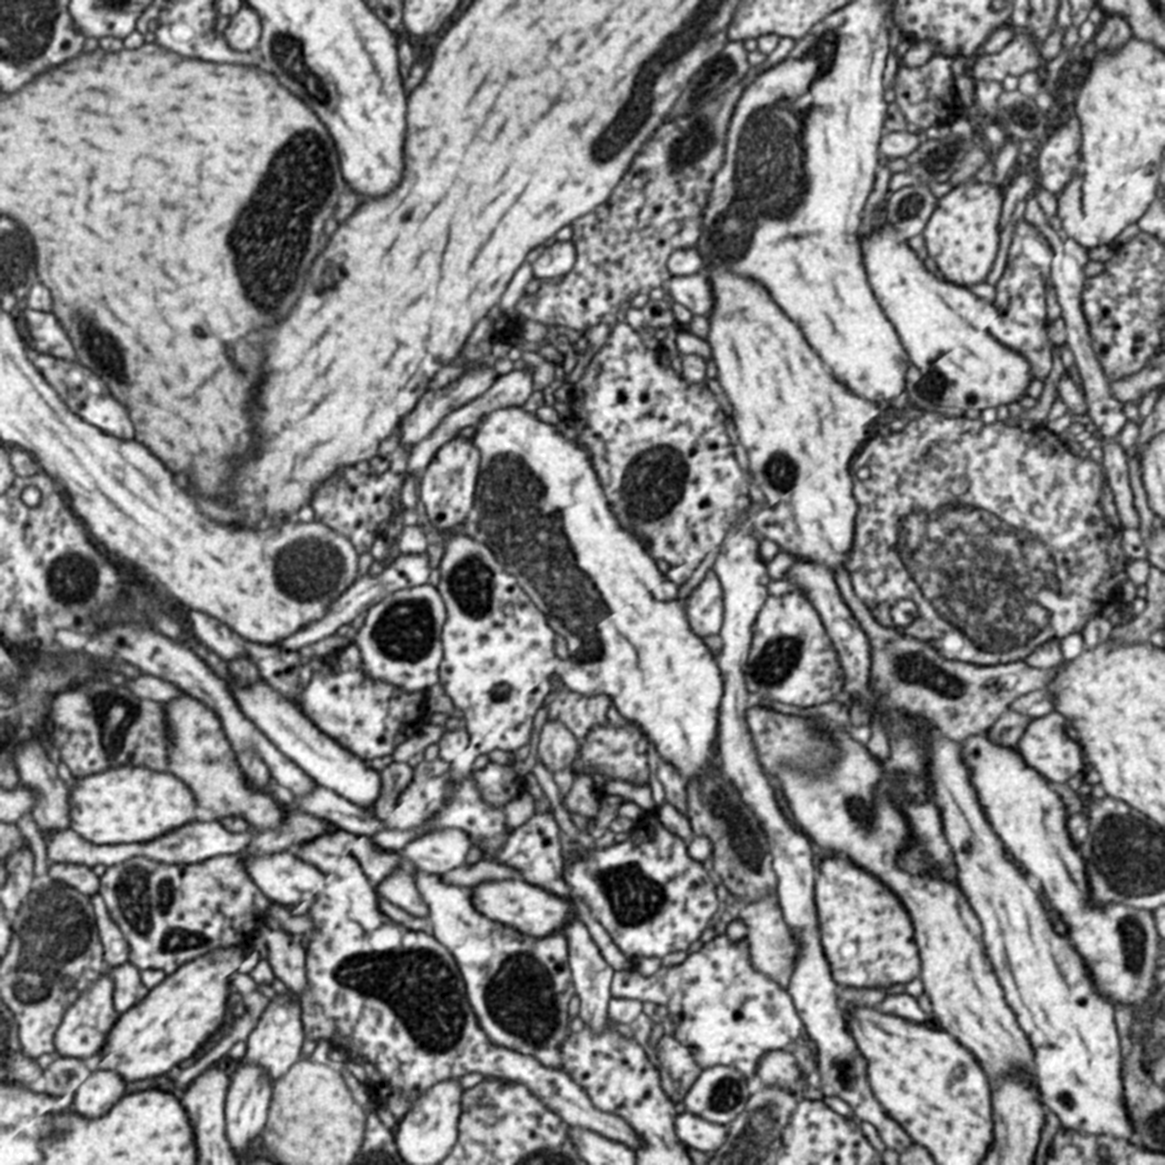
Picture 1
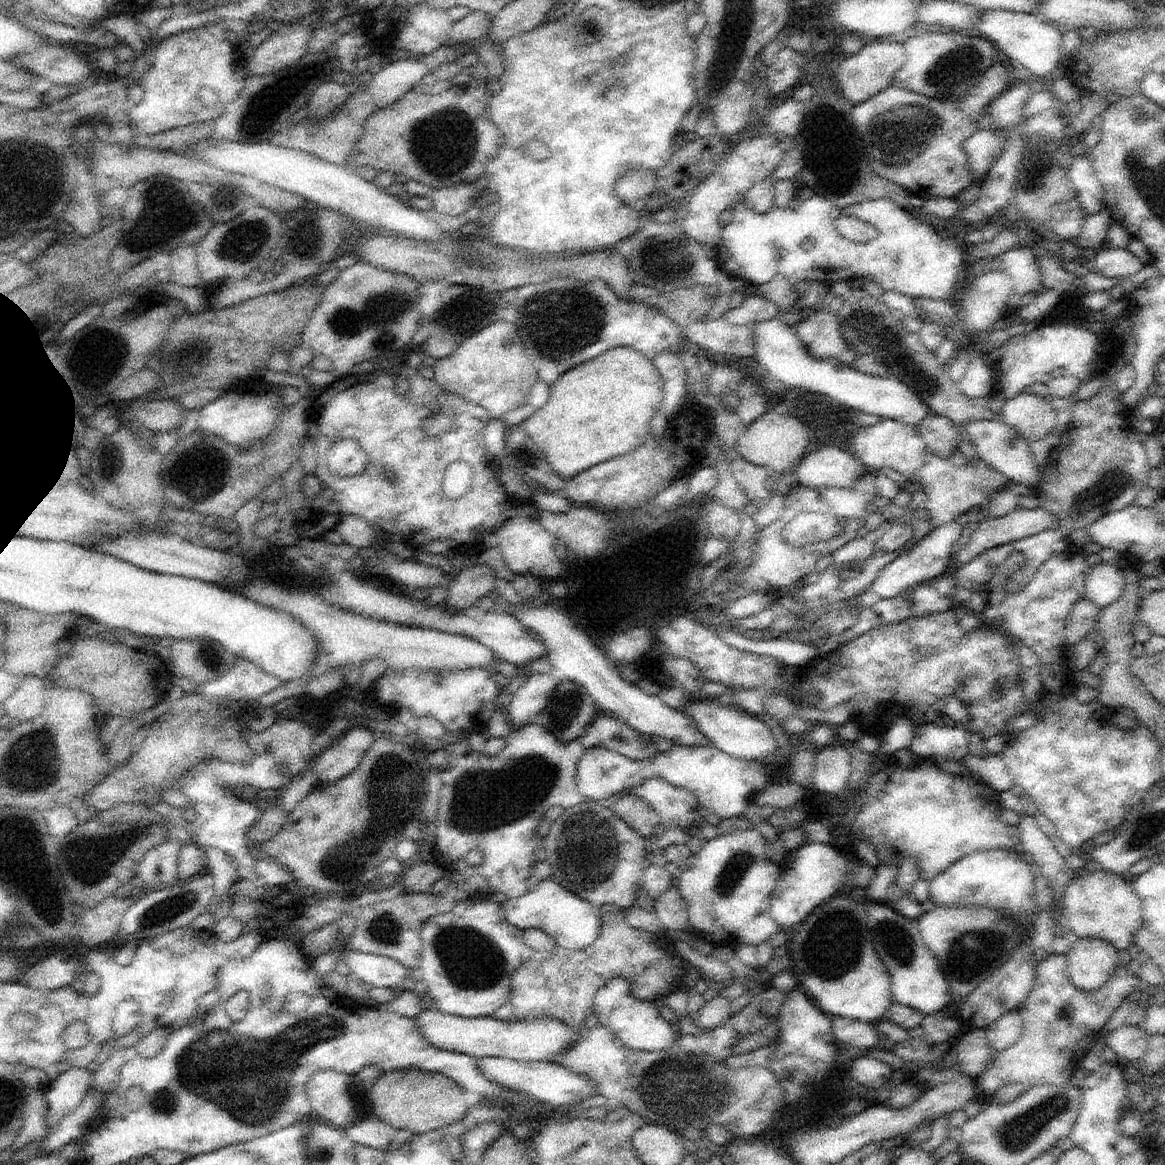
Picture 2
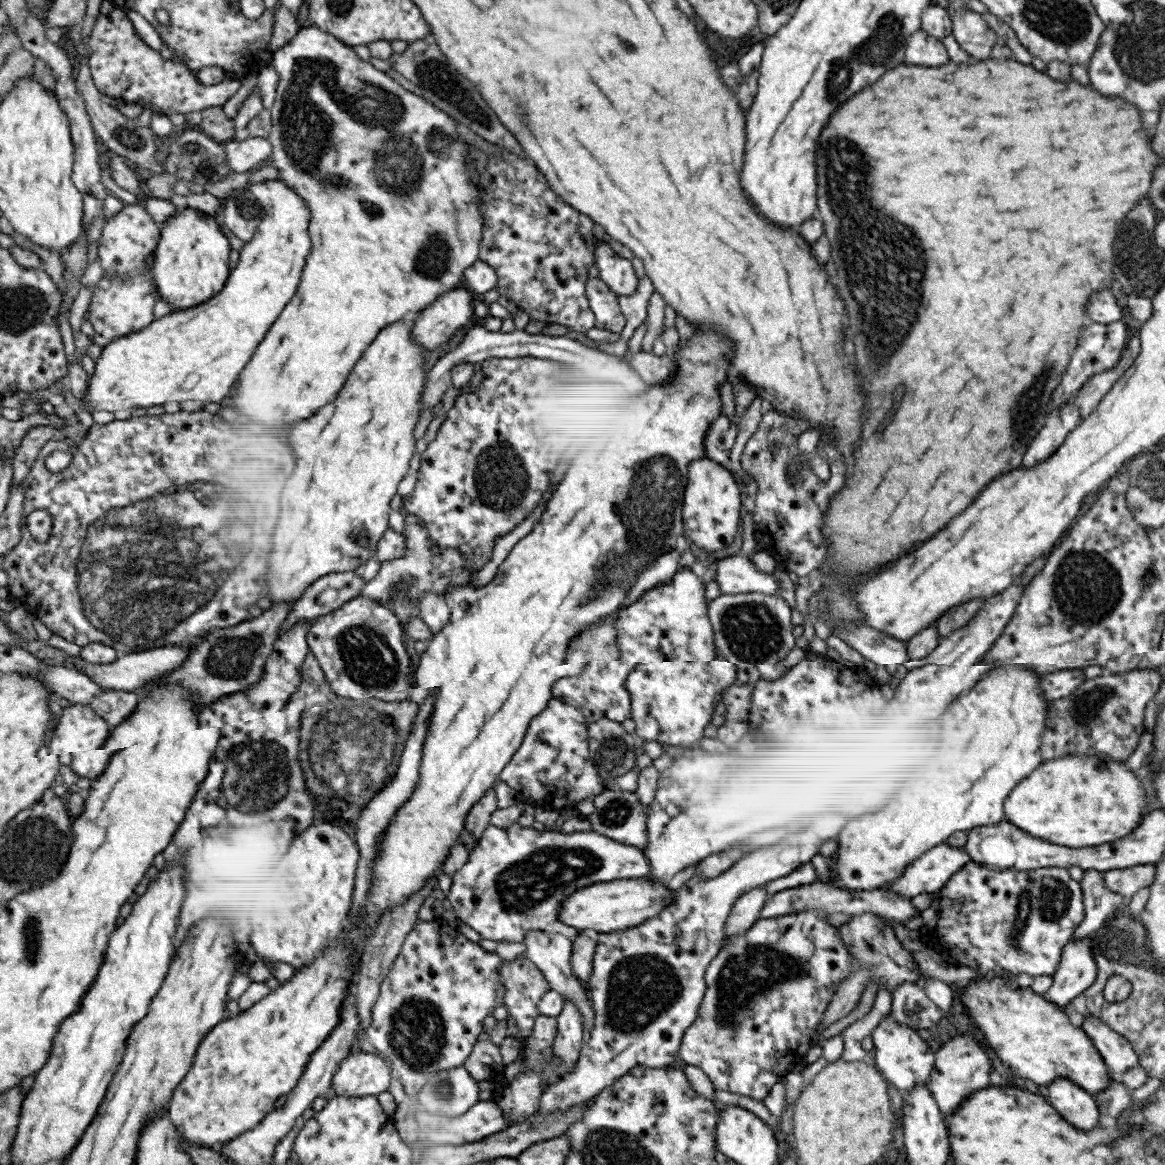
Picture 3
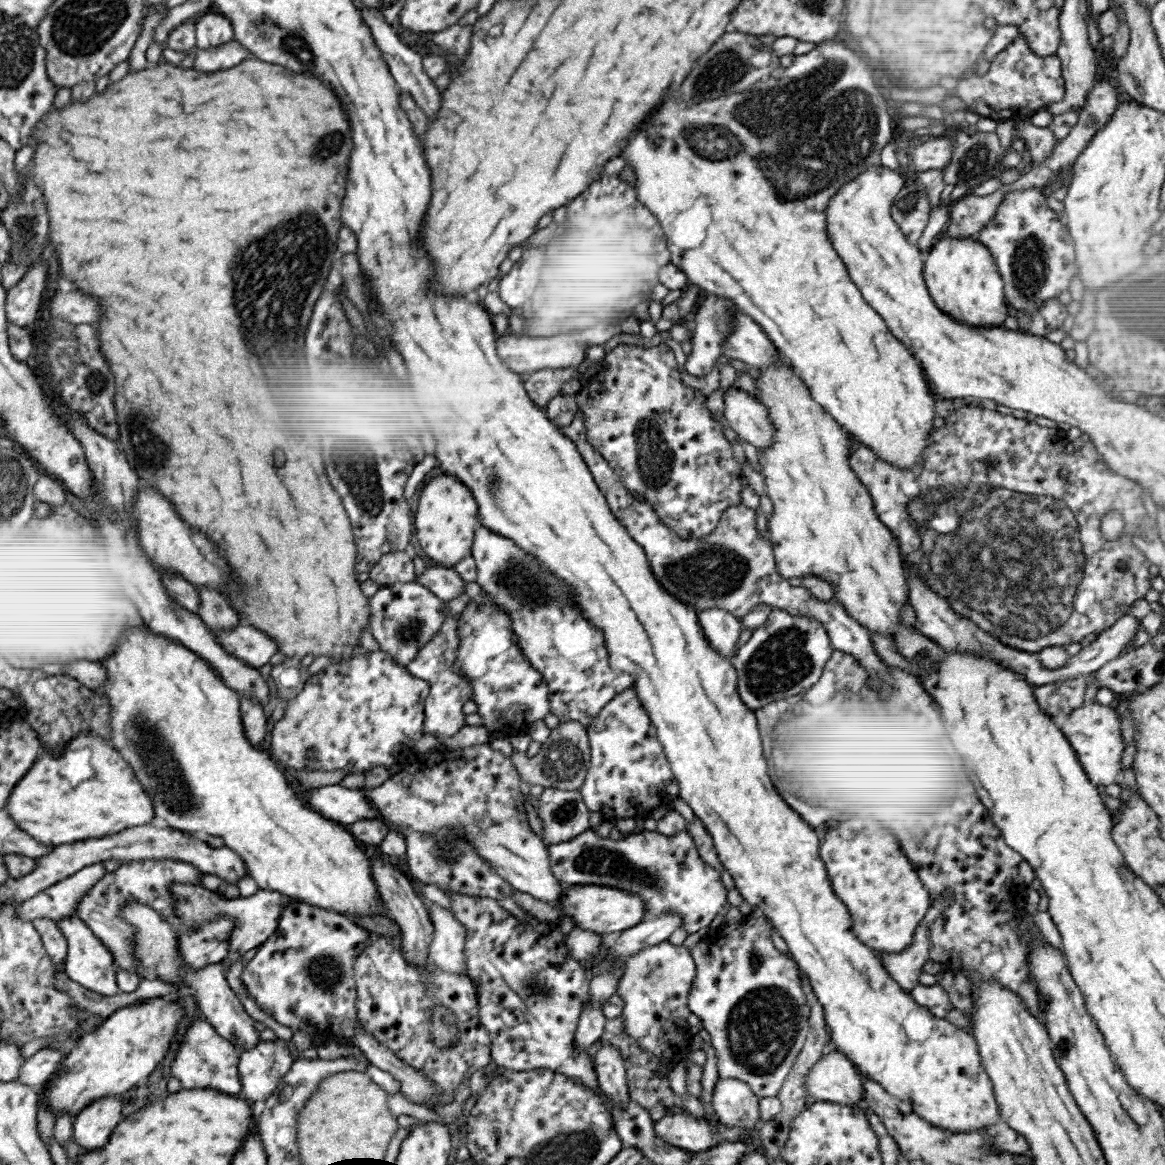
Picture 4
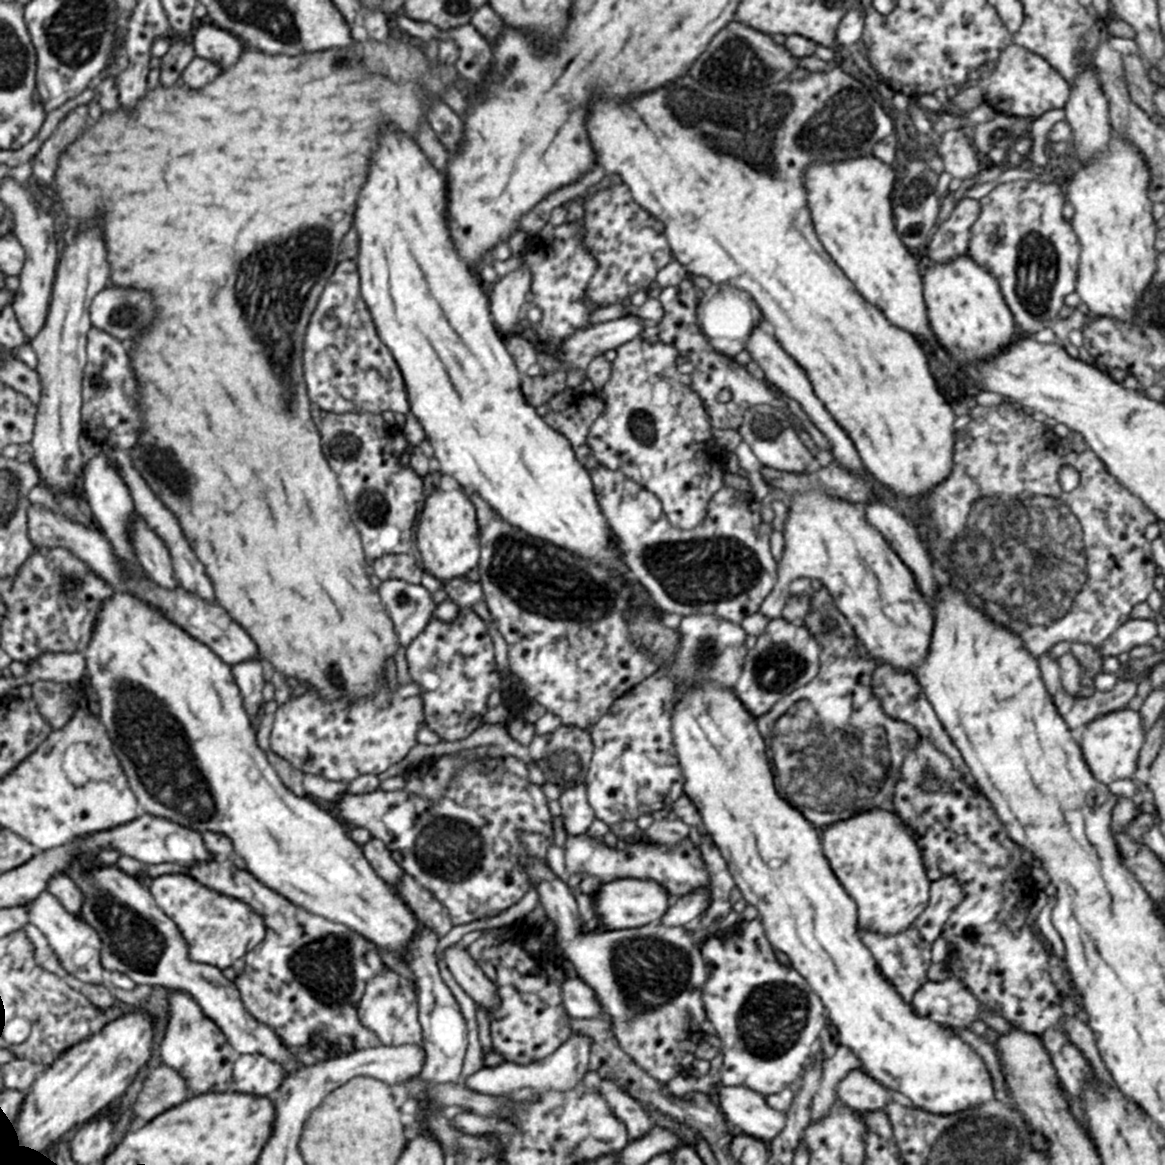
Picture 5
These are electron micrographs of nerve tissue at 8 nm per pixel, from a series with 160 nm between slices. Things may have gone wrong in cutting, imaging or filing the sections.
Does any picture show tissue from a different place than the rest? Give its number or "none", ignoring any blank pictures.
2

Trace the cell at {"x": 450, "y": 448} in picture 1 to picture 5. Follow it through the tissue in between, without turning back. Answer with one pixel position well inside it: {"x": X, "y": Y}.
{"x": 448, "y": 533}

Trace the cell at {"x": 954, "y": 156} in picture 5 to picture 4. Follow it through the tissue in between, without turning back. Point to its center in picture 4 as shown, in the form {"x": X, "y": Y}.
{"x": 933, "y": 153}

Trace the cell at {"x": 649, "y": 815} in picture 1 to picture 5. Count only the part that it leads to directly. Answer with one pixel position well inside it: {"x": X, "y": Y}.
{"x": 680, "y": 868}

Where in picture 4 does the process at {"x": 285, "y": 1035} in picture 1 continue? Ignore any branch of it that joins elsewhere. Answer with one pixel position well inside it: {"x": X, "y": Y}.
{"x": 261, "y": 1069}

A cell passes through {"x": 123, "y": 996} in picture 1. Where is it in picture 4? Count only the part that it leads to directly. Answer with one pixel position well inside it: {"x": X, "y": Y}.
{"x": 90, "y": 962}

